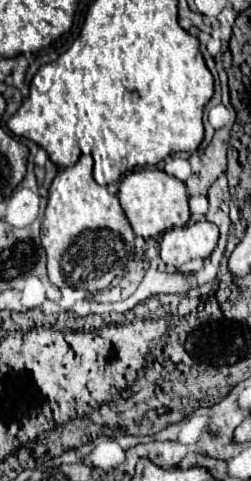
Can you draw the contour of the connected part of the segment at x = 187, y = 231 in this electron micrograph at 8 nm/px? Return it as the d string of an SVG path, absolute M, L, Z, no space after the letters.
M209 221L169 229L161 239L161 259L173 267L187 265L195 259L207 259L213 253L217 239L219 229Z

